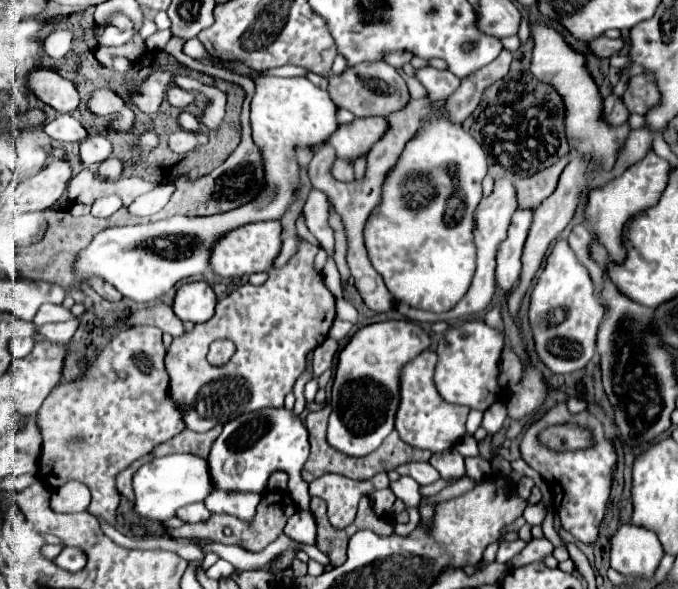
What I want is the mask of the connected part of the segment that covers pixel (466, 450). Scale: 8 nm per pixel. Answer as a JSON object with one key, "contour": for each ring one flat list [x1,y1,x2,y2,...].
{"contour":[[462,436,460,440,458,440,458,446,454,446,464,458,470,458,470,456,478,456,478,444,476,444,476,440,474,440,474,436]]}

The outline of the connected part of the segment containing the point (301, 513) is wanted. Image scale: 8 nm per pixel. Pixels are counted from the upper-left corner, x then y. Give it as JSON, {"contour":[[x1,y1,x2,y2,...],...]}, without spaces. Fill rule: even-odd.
{"contour":[[298,508,286,522,286,528,284,532,300,542,300,544,314,544,314,538,316,538,316,524,314,524,314,518,310,514,310,510,302,510]]}

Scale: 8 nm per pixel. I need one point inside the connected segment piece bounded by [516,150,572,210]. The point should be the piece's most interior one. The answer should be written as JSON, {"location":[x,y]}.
{"location":[531,191]}

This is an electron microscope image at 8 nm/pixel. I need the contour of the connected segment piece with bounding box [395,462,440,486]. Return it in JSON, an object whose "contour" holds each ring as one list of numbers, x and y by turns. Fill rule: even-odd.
{"contour":[[408,462,408,464,400,464,396,466,398,474,408,474,412,476,420,486,432,484,432,476,440,476,438,470,434,470,434,466,430,466,428,462]]}

